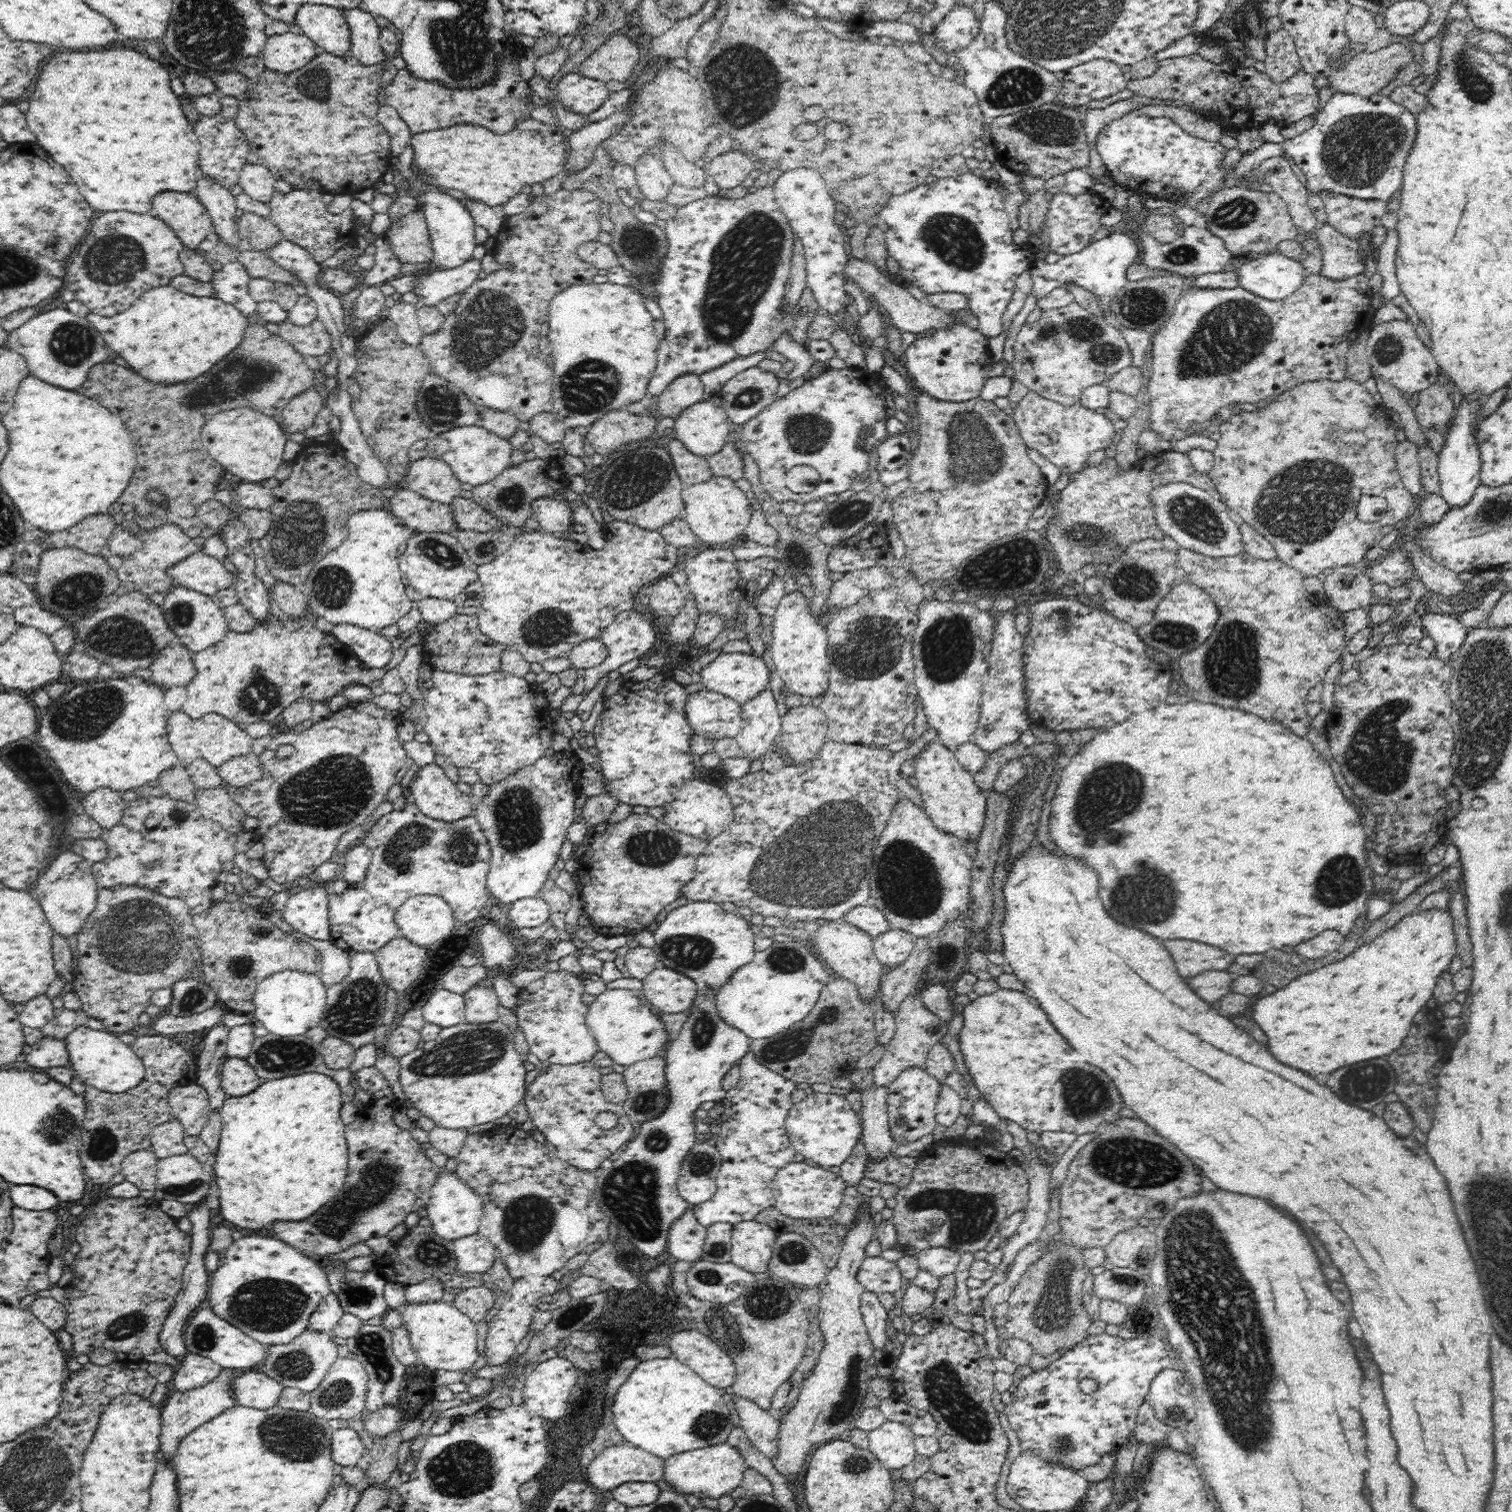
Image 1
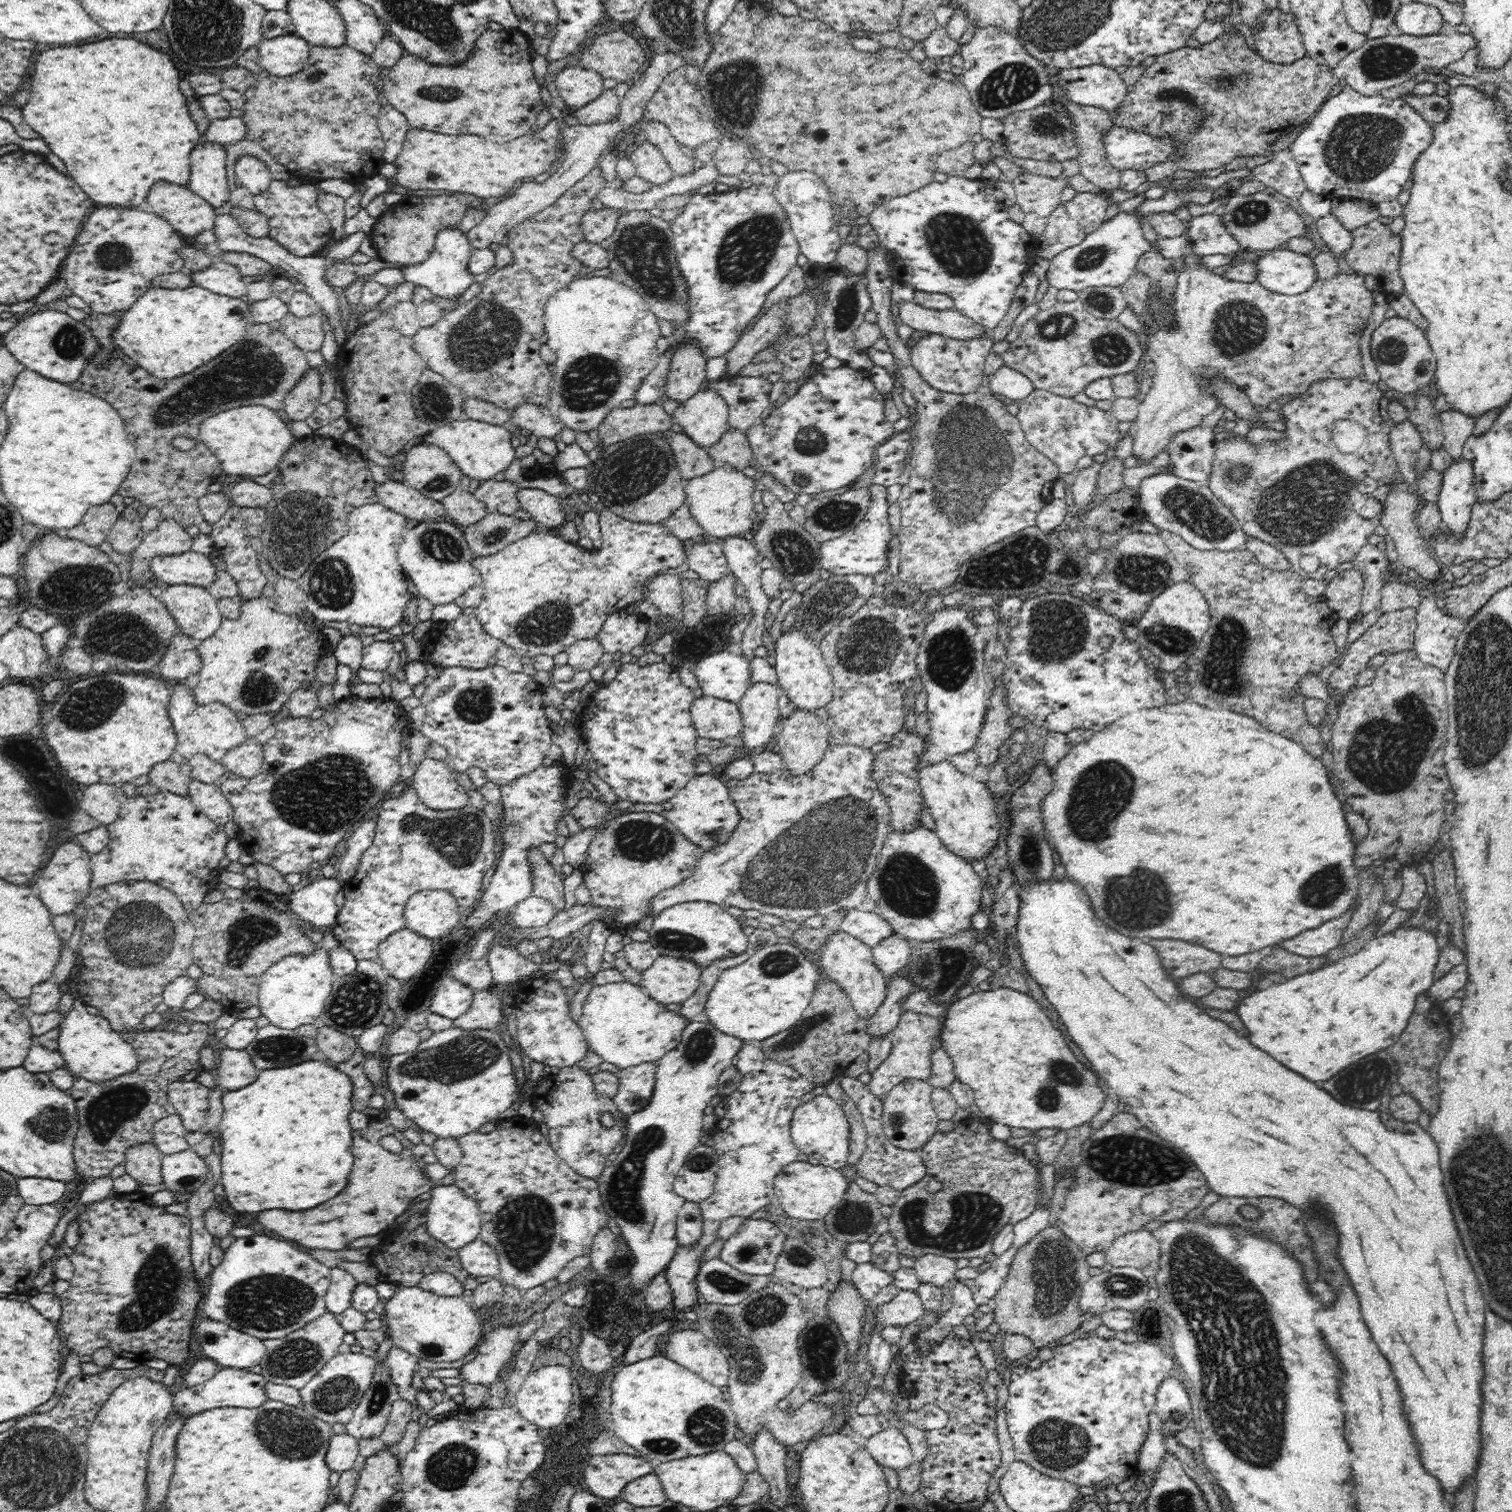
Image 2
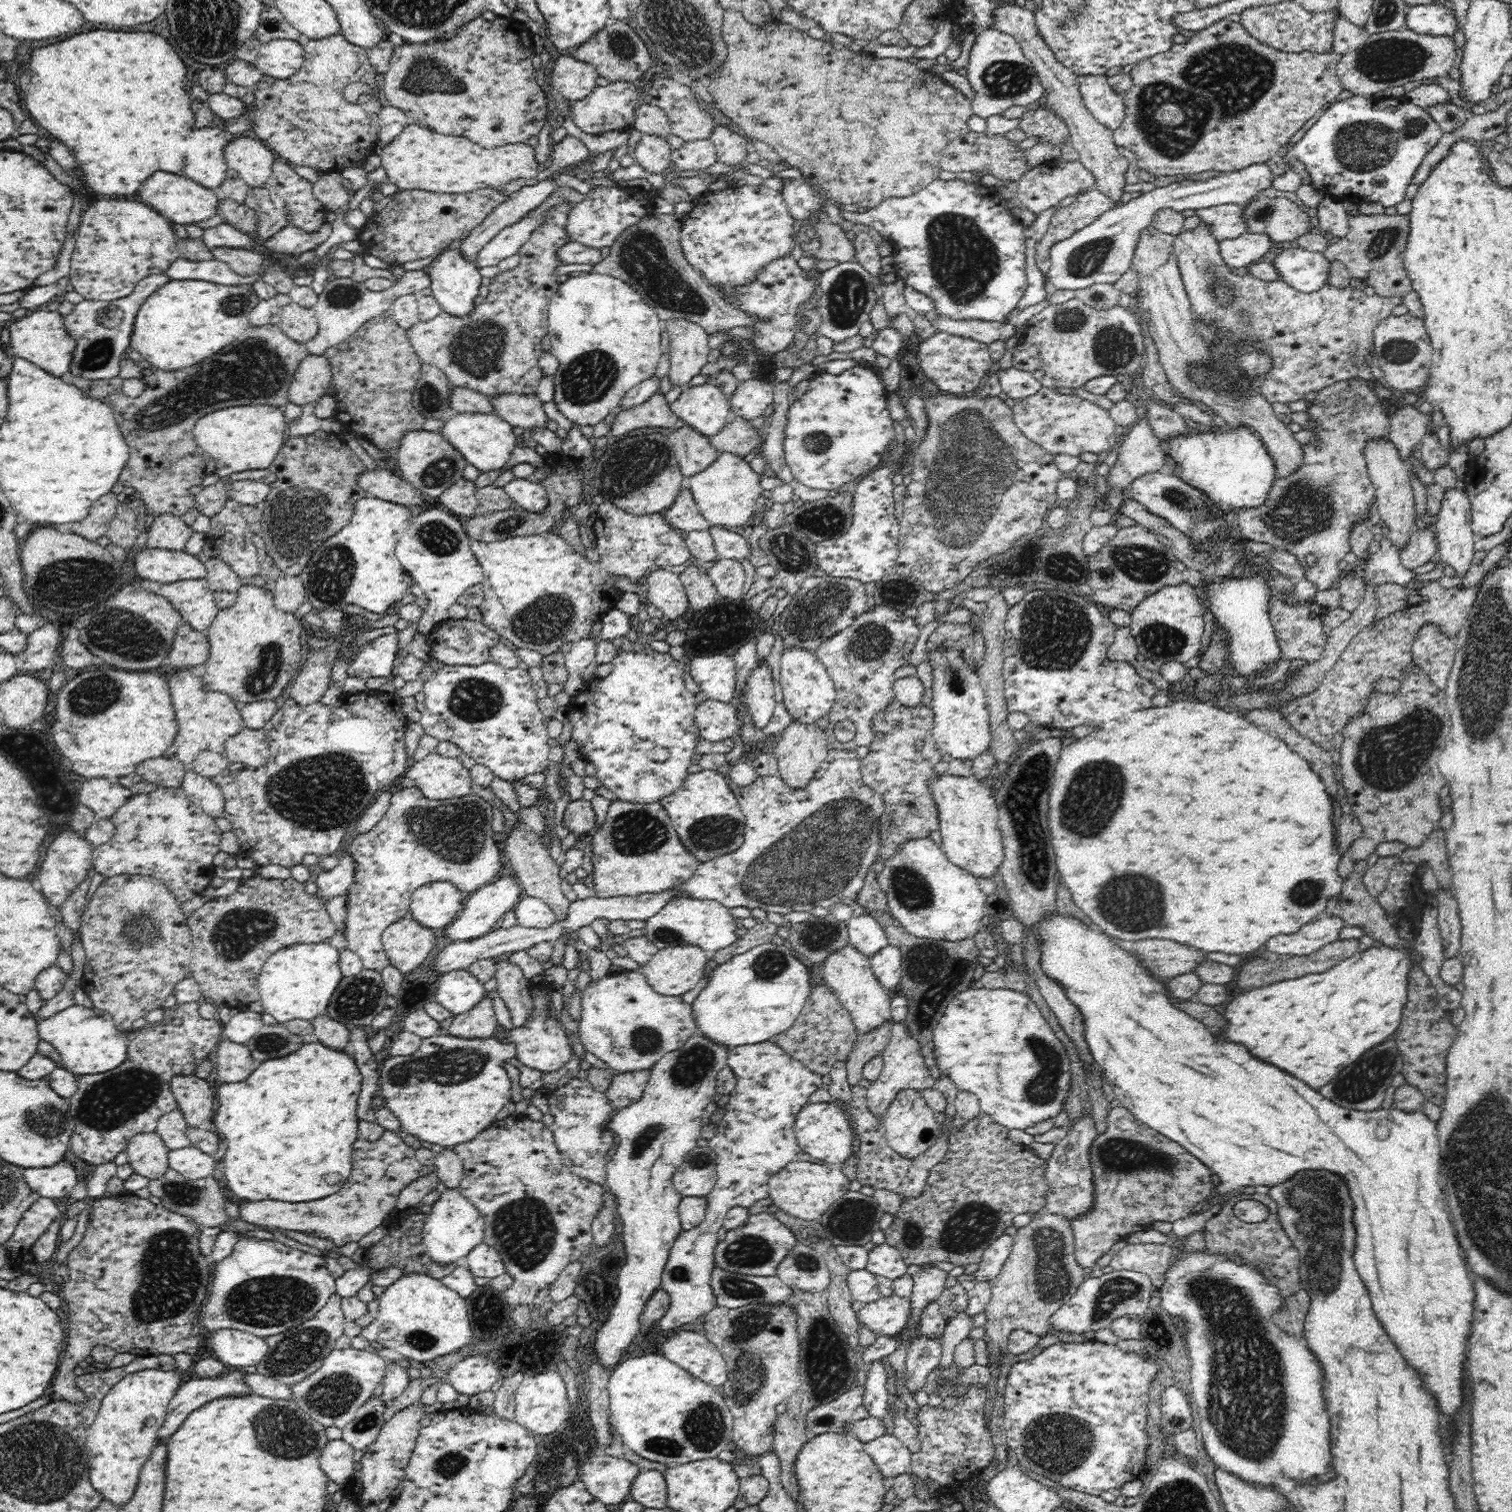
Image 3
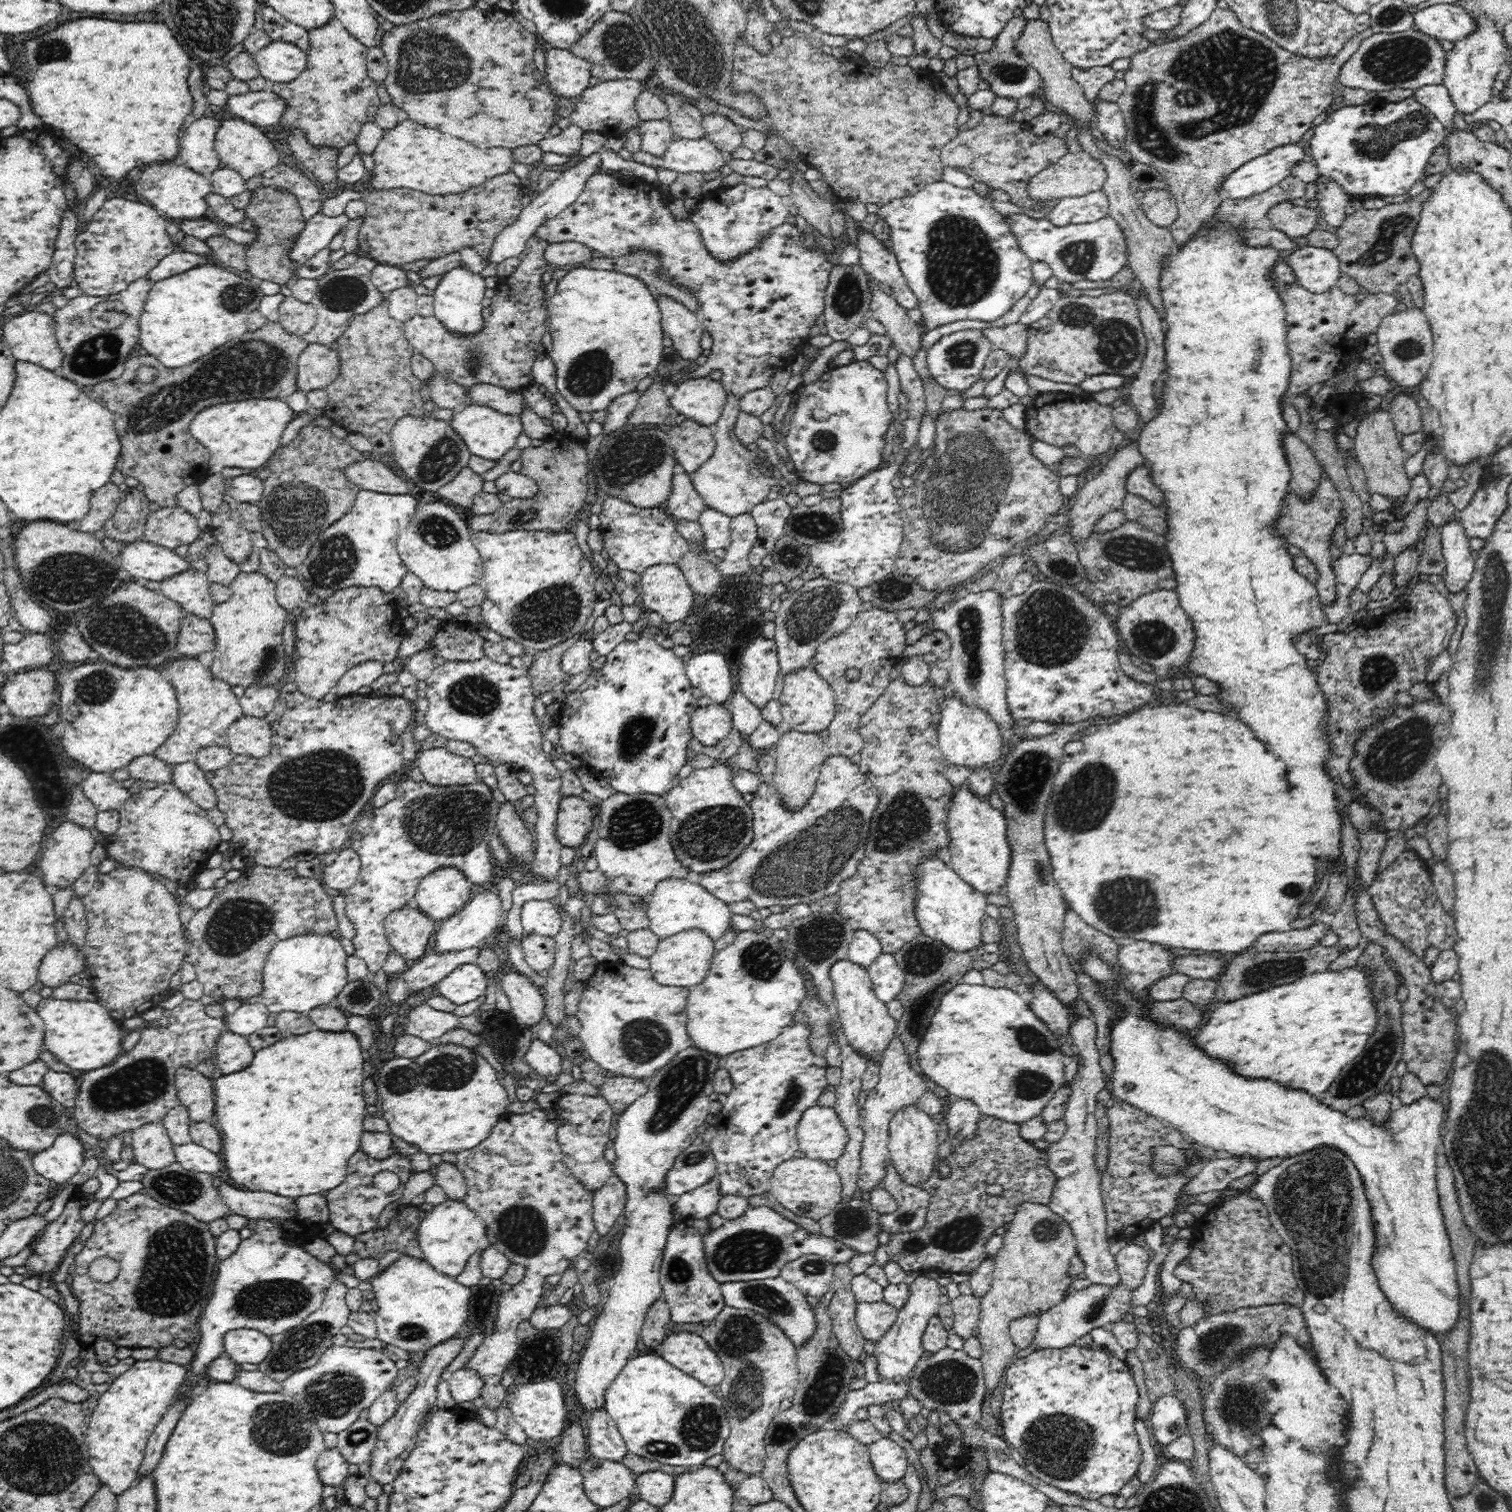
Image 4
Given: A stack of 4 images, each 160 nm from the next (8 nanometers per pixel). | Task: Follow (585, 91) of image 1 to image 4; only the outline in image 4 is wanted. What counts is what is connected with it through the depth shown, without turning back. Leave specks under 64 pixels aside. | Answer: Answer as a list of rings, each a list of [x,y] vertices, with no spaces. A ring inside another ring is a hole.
[[[552,48],[545,53],[546,76],[543,78],[557,96],[579,98],[590,87],[592,63],[569,52]]]

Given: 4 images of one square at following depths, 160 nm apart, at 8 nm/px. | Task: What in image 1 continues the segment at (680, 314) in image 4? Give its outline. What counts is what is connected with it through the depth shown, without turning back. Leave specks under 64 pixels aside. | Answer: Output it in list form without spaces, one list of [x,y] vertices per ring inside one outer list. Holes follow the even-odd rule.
[[[698,375],[676,377],[657,397],[656,406],[661,416],[675,418],[689,406],[704,401],[705,390]]]

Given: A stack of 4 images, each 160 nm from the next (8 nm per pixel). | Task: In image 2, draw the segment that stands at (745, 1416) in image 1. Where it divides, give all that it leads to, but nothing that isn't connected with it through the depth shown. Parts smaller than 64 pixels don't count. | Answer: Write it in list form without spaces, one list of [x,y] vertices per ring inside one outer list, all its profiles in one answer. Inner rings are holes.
[[[758,1426],[753,1438],[752,1451],[758,1462],[757,1472],[766,1479],[770,1485],[770,1497],[776,1506],[782,1508],[788,1504],[790,1492],[786,1478],[785,1445],[776,1440],[767,1426]]]

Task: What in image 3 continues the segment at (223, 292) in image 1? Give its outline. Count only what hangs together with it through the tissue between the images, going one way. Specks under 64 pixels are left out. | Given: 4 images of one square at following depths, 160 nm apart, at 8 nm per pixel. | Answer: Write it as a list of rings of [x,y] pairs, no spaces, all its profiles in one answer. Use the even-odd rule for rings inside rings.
[[[188,256],[175,260],[165,272],[171,280],[200,280],[224,286],[240,286],[242,278],[225,262],[212,259],[192,261]]]

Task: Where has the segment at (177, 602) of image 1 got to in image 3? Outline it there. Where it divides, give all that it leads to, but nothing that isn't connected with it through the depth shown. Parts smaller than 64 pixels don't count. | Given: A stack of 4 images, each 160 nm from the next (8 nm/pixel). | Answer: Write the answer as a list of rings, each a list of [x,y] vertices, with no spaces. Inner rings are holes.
[[[207,579],[163,583],[157,593],[170,601],[184,619],[184,624],[188,623],[200,633],[205,633],[210,628],[219,611],[215,603],[215,592]]]

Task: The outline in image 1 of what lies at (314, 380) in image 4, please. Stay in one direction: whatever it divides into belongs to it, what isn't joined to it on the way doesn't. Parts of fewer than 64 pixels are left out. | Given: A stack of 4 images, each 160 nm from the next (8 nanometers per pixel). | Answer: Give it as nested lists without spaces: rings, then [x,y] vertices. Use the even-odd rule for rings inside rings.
[[[313,388],[295,396],[280,412],[284,423],[283,430],[286,434],[304,434],[313,425],[316,414],[323,406],[324,401]]]

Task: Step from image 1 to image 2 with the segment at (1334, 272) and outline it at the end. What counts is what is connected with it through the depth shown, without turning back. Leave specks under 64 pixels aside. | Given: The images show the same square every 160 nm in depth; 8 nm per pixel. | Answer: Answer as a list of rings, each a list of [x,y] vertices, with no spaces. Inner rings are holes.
[[[1332,214],[1319,218],[1316,225],[1320,238],[1326,243],[1332,256],[1336,260],[1345,258],[1353,243],[1351,232],[1346,230],[1344,225]]]

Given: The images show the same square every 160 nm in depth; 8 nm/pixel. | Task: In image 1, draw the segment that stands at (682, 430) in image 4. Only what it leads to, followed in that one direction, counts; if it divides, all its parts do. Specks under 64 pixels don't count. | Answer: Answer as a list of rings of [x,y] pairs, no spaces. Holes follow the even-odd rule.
[[[676,438],[668,440],[670,440],[670,444],[666,449],[670,453],[674,468],[684,486],[710,480],[712,473],[706,458],[692,454]]]

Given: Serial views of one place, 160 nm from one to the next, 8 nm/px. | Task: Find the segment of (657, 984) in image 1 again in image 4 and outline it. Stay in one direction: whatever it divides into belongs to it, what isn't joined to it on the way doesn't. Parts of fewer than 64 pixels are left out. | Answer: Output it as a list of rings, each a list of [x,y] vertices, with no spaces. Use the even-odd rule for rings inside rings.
[[[698,929],[685,930],[659,941],[656,952],[649,958],[649,970],[661,986],[691,989],[706,979],[714,955],[714,941],[706,933]]]

